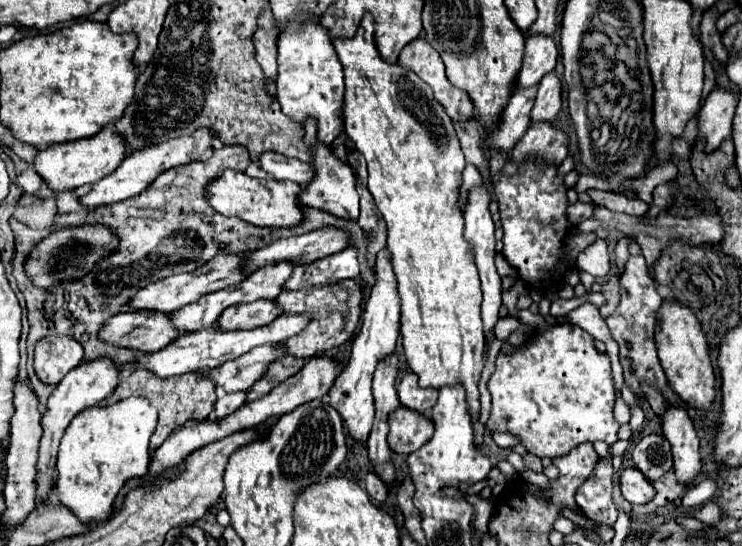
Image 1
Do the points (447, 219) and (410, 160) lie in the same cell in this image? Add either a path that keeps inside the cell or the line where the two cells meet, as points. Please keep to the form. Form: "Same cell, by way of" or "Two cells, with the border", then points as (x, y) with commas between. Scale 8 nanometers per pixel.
Same cell, by way of (429, 190)

